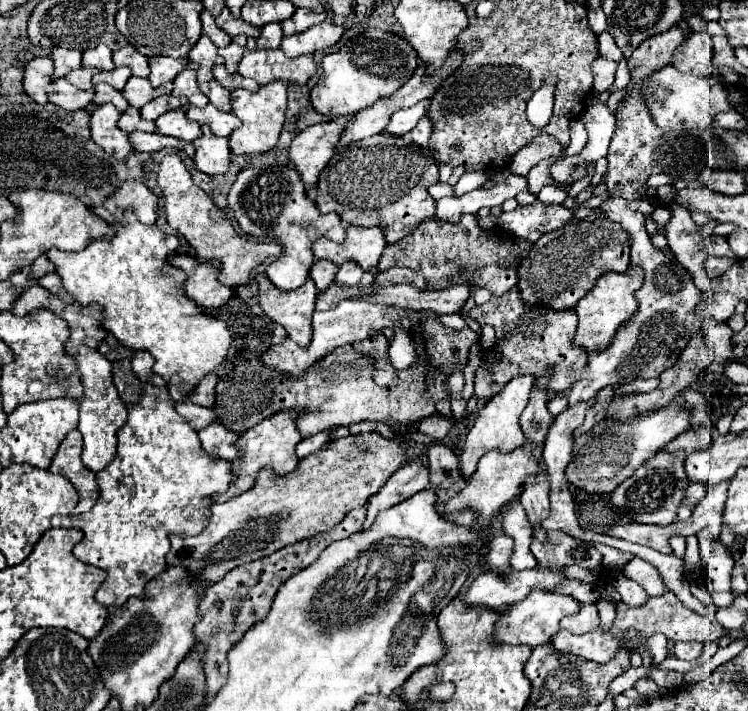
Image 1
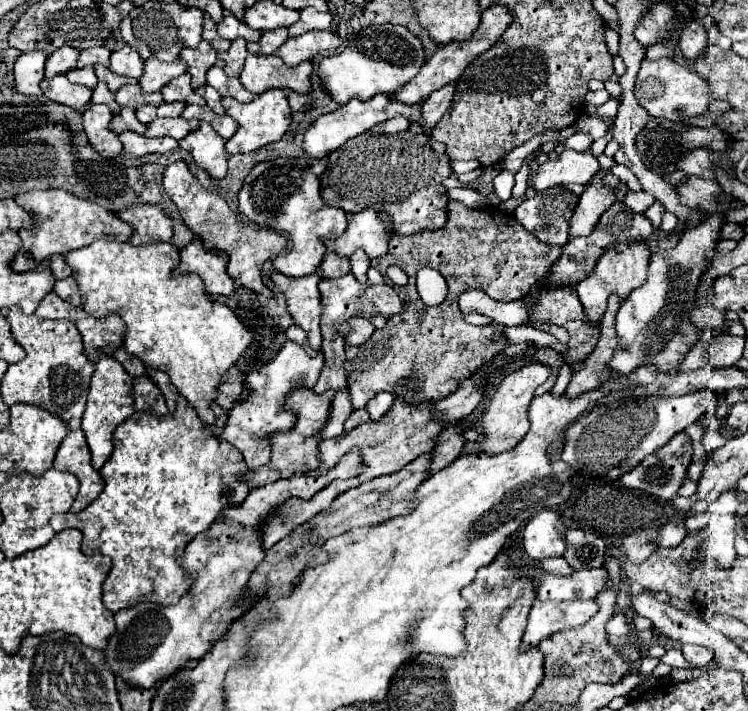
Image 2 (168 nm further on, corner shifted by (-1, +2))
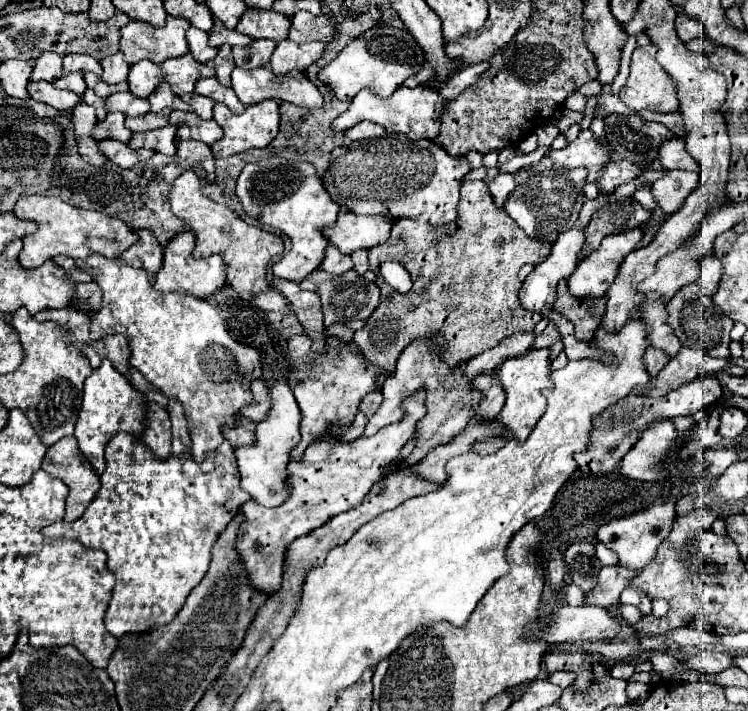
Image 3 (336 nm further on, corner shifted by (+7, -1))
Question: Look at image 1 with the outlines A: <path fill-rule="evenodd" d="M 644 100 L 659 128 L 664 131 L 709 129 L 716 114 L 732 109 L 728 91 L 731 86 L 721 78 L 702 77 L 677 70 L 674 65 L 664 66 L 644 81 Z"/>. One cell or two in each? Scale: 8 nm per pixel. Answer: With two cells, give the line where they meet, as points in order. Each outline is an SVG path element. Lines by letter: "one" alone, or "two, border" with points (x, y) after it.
A: one

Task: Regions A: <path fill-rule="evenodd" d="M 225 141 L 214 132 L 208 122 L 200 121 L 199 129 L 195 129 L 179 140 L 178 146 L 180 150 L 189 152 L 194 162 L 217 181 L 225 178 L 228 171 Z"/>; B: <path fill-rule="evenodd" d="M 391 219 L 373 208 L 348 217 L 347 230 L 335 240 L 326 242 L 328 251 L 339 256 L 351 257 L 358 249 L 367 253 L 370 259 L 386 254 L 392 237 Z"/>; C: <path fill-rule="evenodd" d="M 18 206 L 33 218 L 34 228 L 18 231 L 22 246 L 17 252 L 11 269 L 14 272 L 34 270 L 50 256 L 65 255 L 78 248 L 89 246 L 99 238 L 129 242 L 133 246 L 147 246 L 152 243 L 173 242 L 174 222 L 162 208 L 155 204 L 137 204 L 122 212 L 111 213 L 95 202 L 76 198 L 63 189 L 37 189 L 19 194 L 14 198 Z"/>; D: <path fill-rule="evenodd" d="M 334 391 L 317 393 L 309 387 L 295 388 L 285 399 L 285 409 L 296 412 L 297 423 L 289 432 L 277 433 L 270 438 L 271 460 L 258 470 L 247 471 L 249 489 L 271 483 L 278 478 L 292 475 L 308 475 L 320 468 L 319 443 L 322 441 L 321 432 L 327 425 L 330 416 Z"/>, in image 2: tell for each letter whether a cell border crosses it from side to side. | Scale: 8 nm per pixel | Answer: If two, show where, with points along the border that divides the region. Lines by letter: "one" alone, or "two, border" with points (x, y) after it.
A: one
B: one
C: two, border (117, 213), (133, 230), (128, 241)
D: one

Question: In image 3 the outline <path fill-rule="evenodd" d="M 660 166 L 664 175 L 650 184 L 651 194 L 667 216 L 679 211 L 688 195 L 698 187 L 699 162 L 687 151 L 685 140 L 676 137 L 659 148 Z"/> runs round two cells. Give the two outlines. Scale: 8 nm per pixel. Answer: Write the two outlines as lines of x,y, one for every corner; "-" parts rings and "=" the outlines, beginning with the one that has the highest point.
682,137
665,141
662,147
659,148
659,160
661,168
667,171
700,172
699,162
696,162
695,158
692,158
691,153
687,151
685,140
=
664,171
664,175
650,184
651,194
667,216
679,211
688,195
698,187
699,176
693,171

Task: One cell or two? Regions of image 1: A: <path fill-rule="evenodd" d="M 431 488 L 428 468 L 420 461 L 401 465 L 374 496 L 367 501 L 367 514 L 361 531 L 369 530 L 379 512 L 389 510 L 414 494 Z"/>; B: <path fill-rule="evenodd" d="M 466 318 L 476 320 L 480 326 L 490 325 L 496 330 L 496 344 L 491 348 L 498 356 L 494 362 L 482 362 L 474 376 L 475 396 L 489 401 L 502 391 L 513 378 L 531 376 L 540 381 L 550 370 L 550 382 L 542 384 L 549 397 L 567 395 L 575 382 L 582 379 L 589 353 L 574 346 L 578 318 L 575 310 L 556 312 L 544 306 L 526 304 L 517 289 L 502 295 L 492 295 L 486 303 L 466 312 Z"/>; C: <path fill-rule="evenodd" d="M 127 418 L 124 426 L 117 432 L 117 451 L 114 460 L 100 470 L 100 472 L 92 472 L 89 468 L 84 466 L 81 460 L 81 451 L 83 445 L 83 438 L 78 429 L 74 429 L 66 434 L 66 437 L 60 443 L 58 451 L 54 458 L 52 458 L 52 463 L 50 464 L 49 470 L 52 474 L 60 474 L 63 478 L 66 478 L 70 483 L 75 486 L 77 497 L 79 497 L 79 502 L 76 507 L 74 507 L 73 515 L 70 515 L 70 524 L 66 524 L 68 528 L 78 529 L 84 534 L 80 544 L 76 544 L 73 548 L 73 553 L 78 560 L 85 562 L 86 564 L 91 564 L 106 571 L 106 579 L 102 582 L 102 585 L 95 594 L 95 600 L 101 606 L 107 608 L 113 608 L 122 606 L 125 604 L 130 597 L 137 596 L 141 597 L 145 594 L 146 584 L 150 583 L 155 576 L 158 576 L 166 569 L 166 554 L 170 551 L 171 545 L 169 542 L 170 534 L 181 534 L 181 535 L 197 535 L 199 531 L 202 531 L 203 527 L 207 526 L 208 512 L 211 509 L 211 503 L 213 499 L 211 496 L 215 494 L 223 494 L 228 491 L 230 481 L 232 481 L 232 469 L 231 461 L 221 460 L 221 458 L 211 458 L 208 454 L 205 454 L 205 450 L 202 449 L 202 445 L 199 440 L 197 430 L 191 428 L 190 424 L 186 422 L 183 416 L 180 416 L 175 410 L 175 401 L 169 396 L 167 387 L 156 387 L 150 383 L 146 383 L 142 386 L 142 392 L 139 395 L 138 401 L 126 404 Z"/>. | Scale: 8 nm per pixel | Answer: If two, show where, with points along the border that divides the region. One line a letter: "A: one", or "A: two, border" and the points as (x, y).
A: one
B: one
C: two, border (96, 473), (97, 499), (90, 509), (73, 515)

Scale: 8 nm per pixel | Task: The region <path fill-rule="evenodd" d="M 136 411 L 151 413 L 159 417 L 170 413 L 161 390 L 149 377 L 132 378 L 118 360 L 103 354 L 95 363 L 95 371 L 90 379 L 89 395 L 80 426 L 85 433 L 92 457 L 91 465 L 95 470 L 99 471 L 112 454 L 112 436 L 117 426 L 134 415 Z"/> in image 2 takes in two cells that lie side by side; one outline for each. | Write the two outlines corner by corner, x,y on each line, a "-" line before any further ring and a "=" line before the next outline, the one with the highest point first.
103,354
95,363
95,371
90,379
89,395
82,417
80,429
85,433
92,462
99,471
112,454
112,436
119,424
134,415
134,378
127,373
122,364
114,357
=
146,376
134,378
134,408
140,413
159,417
170,413
161,390

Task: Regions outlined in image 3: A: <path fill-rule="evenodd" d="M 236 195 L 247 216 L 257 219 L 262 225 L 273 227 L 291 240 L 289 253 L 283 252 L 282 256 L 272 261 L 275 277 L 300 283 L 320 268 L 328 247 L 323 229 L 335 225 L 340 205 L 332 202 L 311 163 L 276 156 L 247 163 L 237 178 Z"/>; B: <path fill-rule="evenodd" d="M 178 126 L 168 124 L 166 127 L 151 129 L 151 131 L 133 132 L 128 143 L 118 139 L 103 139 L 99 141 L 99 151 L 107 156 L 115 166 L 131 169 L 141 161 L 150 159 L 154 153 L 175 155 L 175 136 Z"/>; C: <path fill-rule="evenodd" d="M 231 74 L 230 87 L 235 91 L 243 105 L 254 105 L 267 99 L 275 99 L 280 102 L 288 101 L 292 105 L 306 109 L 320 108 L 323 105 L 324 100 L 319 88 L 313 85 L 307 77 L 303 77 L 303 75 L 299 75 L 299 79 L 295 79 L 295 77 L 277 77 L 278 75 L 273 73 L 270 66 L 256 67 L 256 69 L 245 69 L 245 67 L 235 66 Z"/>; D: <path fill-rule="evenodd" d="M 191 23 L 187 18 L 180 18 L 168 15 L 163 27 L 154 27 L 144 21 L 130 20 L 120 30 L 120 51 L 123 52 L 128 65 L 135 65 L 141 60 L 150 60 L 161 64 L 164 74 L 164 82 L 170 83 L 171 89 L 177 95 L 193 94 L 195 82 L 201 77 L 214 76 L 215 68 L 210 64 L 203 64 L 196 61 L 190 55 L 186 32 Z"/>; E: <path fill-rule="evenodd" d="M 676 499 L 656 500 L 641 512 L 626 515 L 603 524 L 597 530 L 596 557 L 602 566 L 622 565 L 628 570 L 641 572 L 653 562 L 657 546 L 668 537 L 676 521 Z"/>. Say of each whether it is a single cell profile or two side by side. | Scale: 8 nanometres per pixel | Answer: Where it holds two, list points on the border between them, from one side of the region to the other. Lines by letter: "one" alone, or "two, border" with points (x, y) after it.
A: one
B: two, border (127, 144), (135, 149), (144, 147), (150, 148), (155, 152)
C: one
D: two, border (189, 53), (187, 52), (181, 56), (172, 56), (159, 63)
E: two, border (598, 542), (603, 542), (610, 548), (617, 555), (619, 563)

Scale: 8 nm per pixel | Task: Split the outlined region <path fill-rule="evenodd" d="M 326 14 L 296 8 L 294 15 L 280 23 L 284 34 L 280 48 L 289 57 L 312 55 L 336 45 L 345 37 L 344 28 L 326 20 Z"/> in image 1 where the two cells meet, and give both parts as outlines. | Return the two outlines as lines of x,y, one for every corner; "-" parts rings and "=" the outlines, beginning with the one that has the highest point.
296,8
294,15
283,20
280,26
284,36
290,36
291,34
300,34
300,32
308,30
311,26
321,24
326,19
324,11
316,13
308,10
308,8
=
324,20
321,24
311,26
300,34
282,37
280,48
289,57
312,55
317,50
331,48
344,37
344,28

